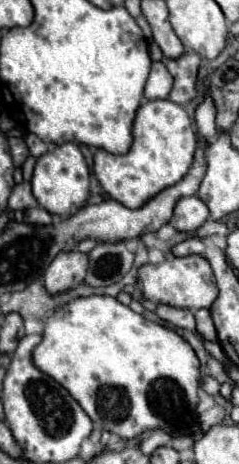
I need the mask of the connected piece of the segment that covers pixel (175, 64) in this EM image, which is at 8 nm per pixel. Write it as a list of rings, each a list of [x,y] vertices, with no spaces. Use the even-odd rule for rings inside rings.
[[[187,51],[179,59],[163,59],[169,73],[175,79],[173,91],[169,95],[171,101],[185,105],[197,97],[197,71],[199,71],[199,55],[193,51]]]

